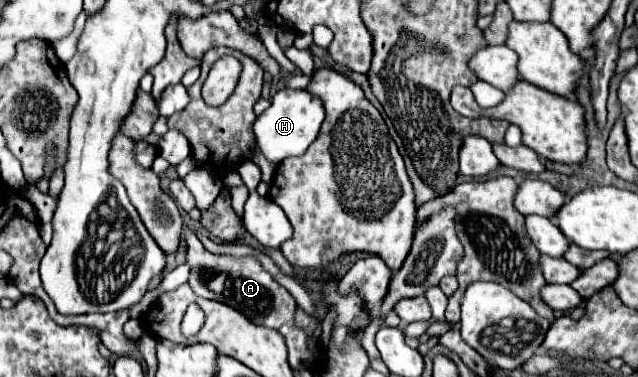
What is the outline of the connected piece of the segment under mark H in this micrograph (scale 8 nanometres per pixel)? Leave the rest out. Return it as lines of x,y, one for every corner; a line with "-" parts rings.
282,89
272,97
272,105
262,115
256,117
252,131
260,153
272,165
278,165
288,157
302,155
302,151
306,151
310,143
318,137
322,121
324,121
324,107
314,95
308,95
306,91

